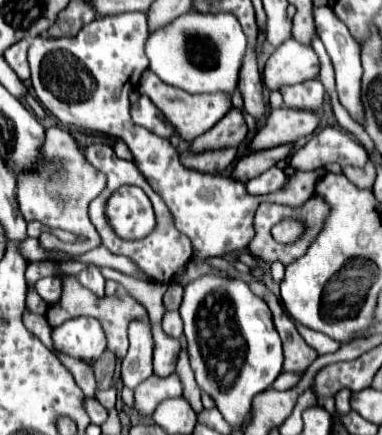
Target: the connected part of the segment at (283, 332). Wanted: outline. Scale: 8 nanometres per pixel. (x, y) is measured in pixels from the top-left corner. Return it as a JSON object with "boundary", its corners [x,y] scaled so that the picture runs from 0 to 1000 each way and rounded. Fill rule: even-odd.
{"boundary":[[[657,648],[652,657],[673,680],[683,680],[699,694],[704,713],[715,717],[720,754],[725,754],[736,782],[741,782],[741,809],[746,809],[741,851],[746,855],[793,855],[830,823],[830,809],[814,795],[798,791],[798,782],[788,777],[772,740],[757,731],[757,722],[741,713],[725,680],[694,653]]]}

